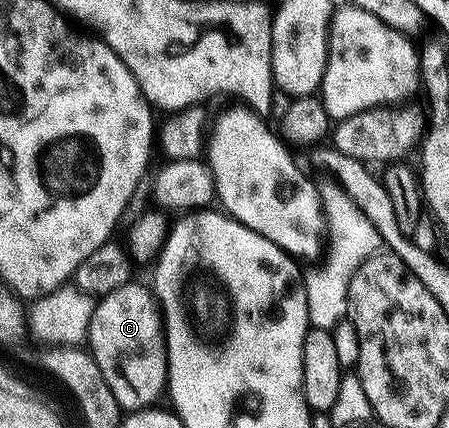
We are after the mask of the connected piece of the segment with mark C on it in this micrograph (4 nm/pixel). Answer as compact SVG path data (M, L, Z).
M128 280L123 286L118 286L104 298L94 303L89 328L87 329L86 345L94 358L97 368L101 368L101 376L105 376L105 384L113 392L124 411L134 412L150 407L164 393L167 384L167 354L163 340L163 323L161 311L155 301L155 295L150 289L138 286L135 280Z

